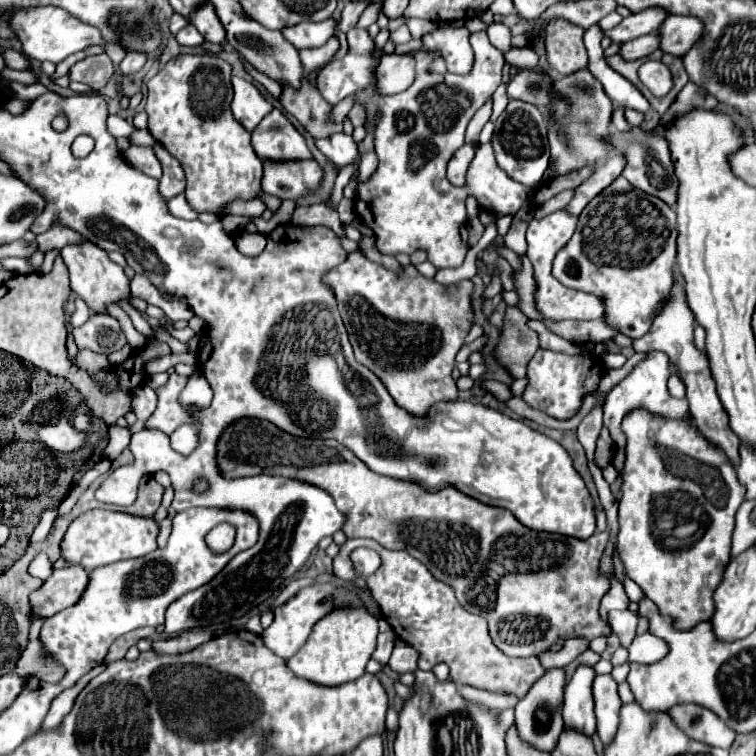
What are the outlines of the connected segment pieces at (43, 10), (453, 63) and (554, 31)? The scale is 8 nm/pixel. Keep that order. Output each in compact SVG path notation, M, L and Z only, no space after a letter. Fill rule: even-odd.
M37 7L37 9L19 9L15 11L9 18L9 24L15 31L17 38L22 43L22 52L31 57L31 59L39 59L39 61L63 61L65 57L69 57L71 53L83 51L89 45L101 45L105 49L105 53L111 57L115 68L114 75L120 74L119 61L121 57L127 53L127 49L123 45L119 45L117 41L109 43L101 37L99 29L93 25L87 25L83 21L79 21L77 17L71 17L69 13L65 13L63 9L57 7Z
M433 29L421 37L425 51L437 51L447 63L449 73L469 73L473 67L473 49L465 45L465 29Z
M553 17L545 27L547 61L559 75L575 73L587 67L587 51L583 45L583 29L561 17Z

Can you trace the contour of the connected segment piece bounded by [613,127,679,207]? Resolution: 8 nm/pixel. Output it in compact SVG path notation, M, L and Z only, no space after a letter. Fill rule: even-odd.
M635 127L635 129L627 131L627 141L613 141L613 147L621 149L621 153L625 153L627 165L625 165L623 177L633 187L637 187L637 189L641 189L653 197L659 197L669 207L675 205L679 179L675 177L675 167L673 167L669 145L667 145L665 137L645 137L645 131L641 127Z

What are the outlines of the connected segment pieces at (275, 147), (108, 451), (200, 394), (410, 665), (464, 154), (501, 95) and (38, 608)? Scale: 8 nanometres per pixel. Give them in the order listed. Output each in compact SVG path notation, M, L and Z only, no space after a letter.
M273 109L261 125L251 133L253 149L261 161L297 161L313 159L311 151L305 145L303 135L289 123L289 119Z
M117 425L109 427L109 445L105 447L105 457L109 461L113 461L129 445L129 439L131 439L129 427L125 427L125 429L117 427Z
M195 369L195 373L189 375L187 385L179 395L179 403L187 409L205 409L205 407L209 407L211 399L213 399L213 391L211 391L207 379L203 377L201 369Z
M395 639L395 647L391 653L391 669L395 673L414 673L418 669L418 658L419 653L411 645Z
M463 145L449 161L449 167L447 167L447 179L455 185L455 187L463 187L465 185L465 173L467 173L467 167L469 163L473 161L475 157L475 147L473 145Z
M501 83L501 85L497 87L497 91L493 93L493 113L491 113L491 121L493 121L493 123L495 123L497 117L505 111L507 103L509 103L509 97L507 97L507 93L505 93L505 85Z
M65 565L59 571L53 571L51 577L31 593L31 615L29 619L47 619L55 613L75 605L81 599L85 583L89 575L85 569L77 569L75 565Z

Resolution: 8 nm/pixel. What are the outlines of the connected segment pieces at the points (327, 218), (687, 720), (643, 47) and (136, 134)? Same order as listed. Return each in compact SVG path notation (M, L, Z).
M309 205L309 207L297 207L293 213L293 223L299 227L317 227L317 225L327 225L333 229L339 237L345 237L343 233L343 223L339 221L337 213L329 209L327 205Z
M673 705L667 715L687 737L707 743L711 747L729 749L733 737L737 735L713 711L701 705Z
M649 33L649 37L637 37L633 41L627 41L625 45L621 45L619 55L625 61L635 61L639 57L645 57L649 53L653 53L657 49L657 35Z
M135 129L135 131L131 133L129 141L131 141L131 145L147 145L147 147L151 147L153 143L157 143L147 129Z

